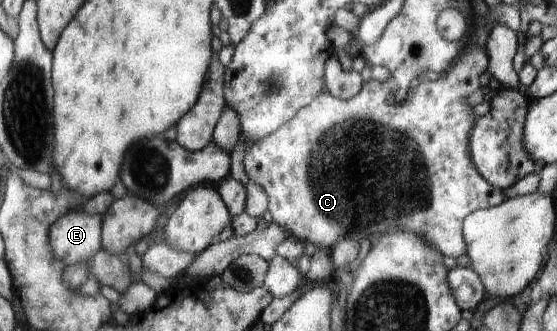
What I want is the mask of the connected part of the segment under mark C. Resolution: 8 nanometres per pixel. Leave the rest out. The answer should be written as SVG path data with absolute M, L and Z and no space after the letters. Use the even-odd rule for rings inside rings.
M469 41L461 57L454 61L446 73L446 77L434 82L416 82L412 90L404 97L390 94L386 85L382 85L377 80L369 80L363 83L361 90L353 98L344 100L336 98L328 91L318 95L307 107L302 107L295 114L295 117L281 126L273 134L269 134L265 139L255 142L252 147L249 145L243 159L244 168L248 178L260 185L268 197L268 209L274 219L281 227L285 227L289 236L295 237L299 241L313 243L321 250L331 251L331 248L337 245L337 239L343 237L345 233L357 232L361 227L367 227L367 233L377 233L389 229L389 225L395 225L396 229L405 232L413 232L414 236L422 236L424 240L434 245L437 251L443 252L443 255L449 257L459 257L467 253L465 233L462 231L462 223L467 215L475 213L477 210L484 210L490 207L498 206L506 200L503 189L491 185L477 171L471 159L469 151L469 137L473 131L473 117L469 115L469 106L463 101L464 96L473 93L479 89L479 76L489 69L489 57L487 51L479 49L475 41Z

